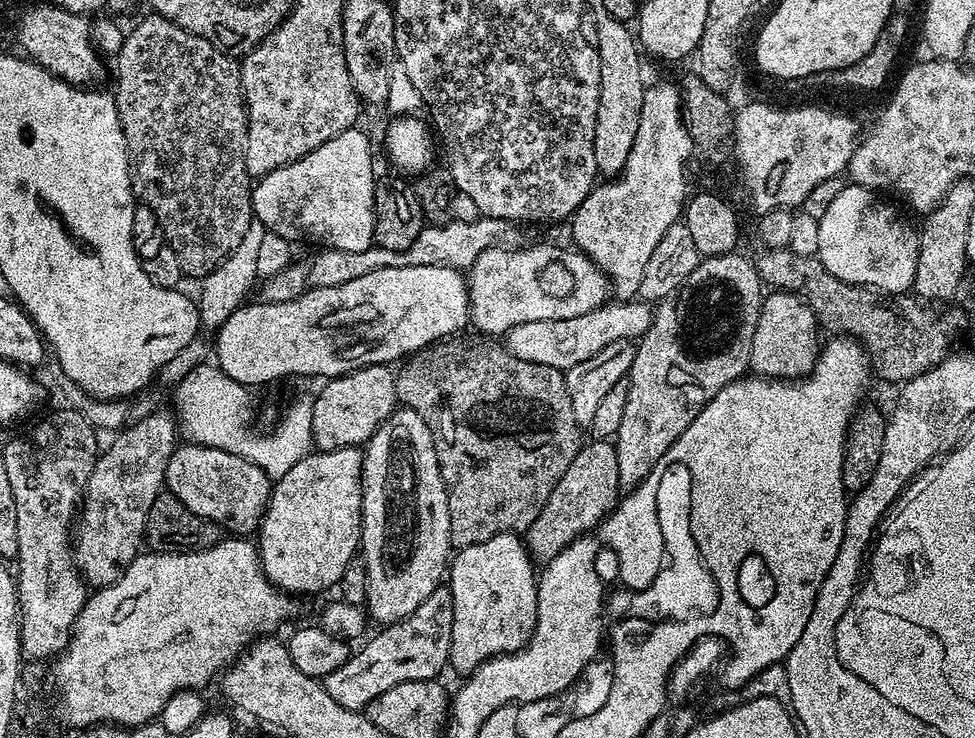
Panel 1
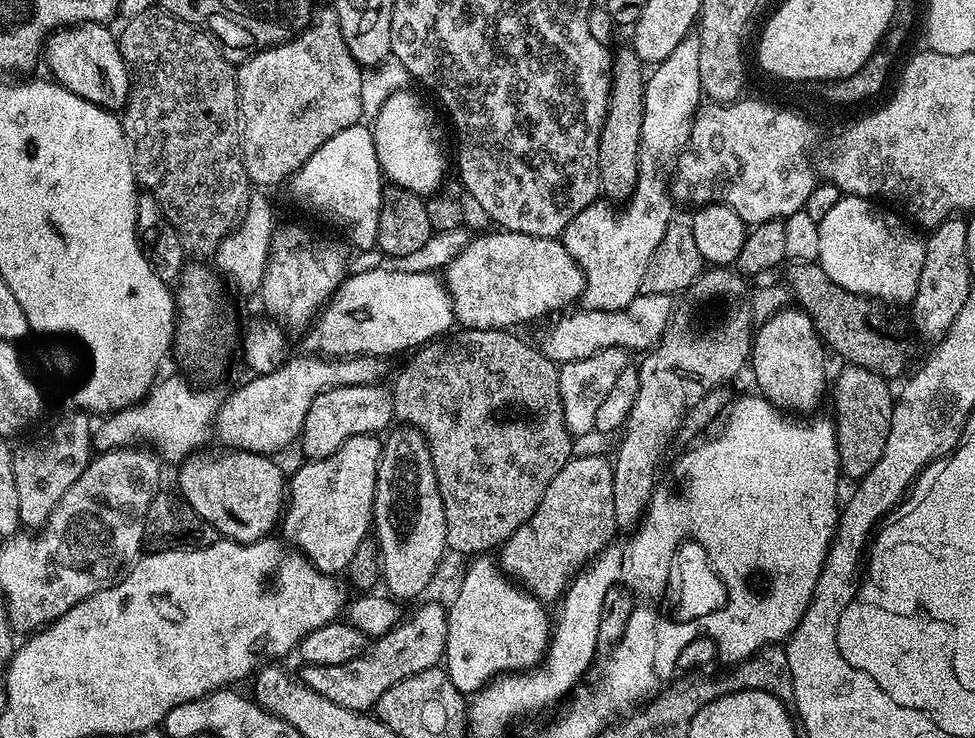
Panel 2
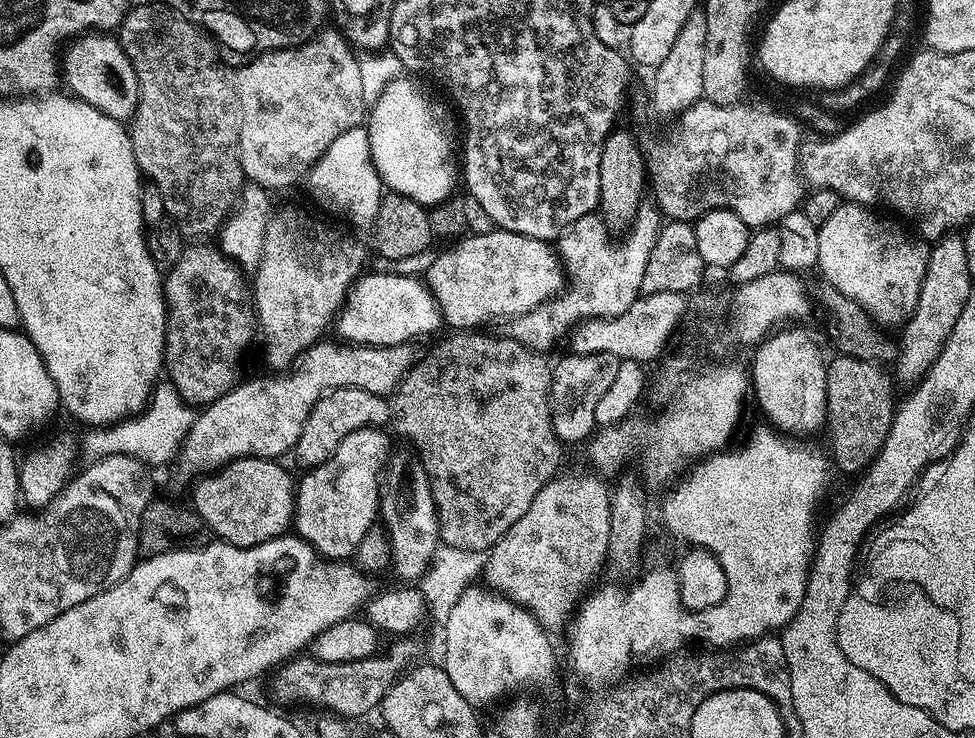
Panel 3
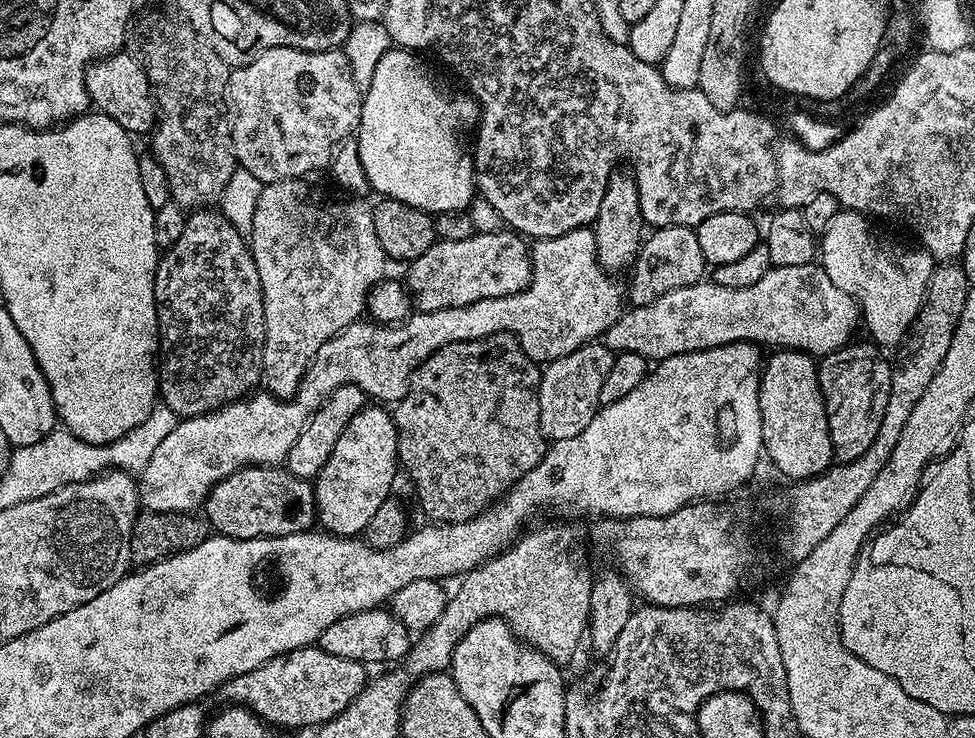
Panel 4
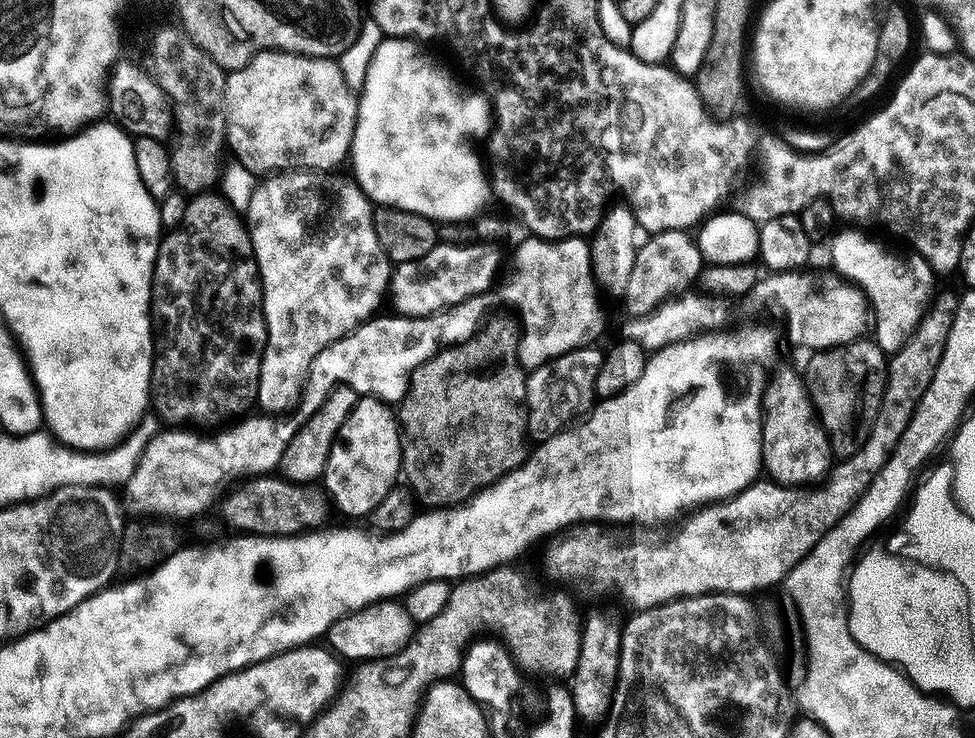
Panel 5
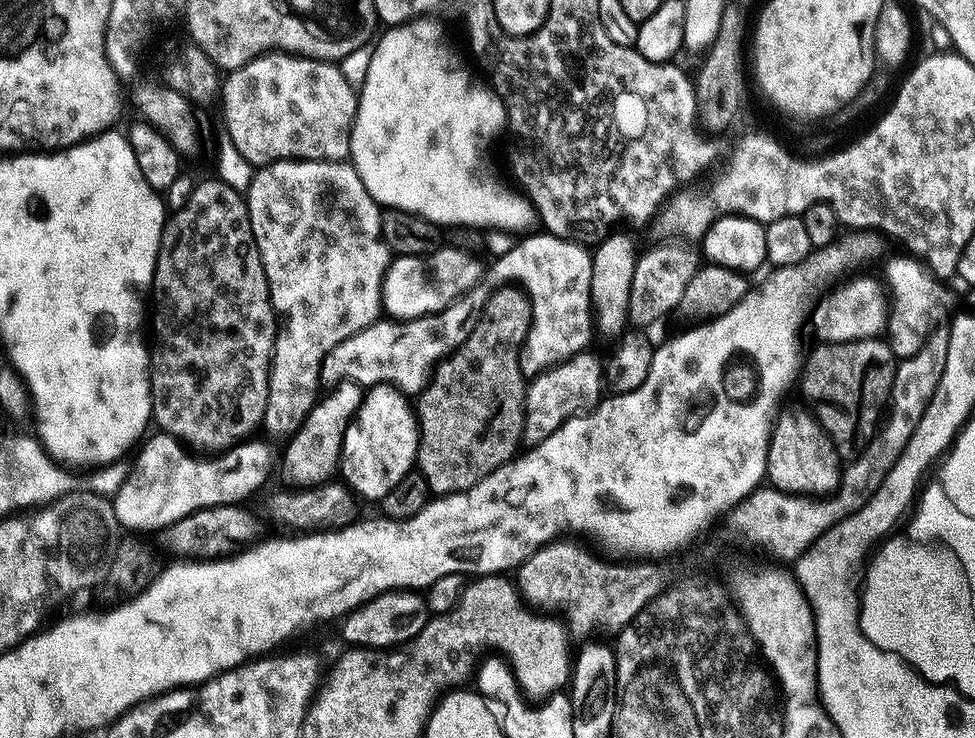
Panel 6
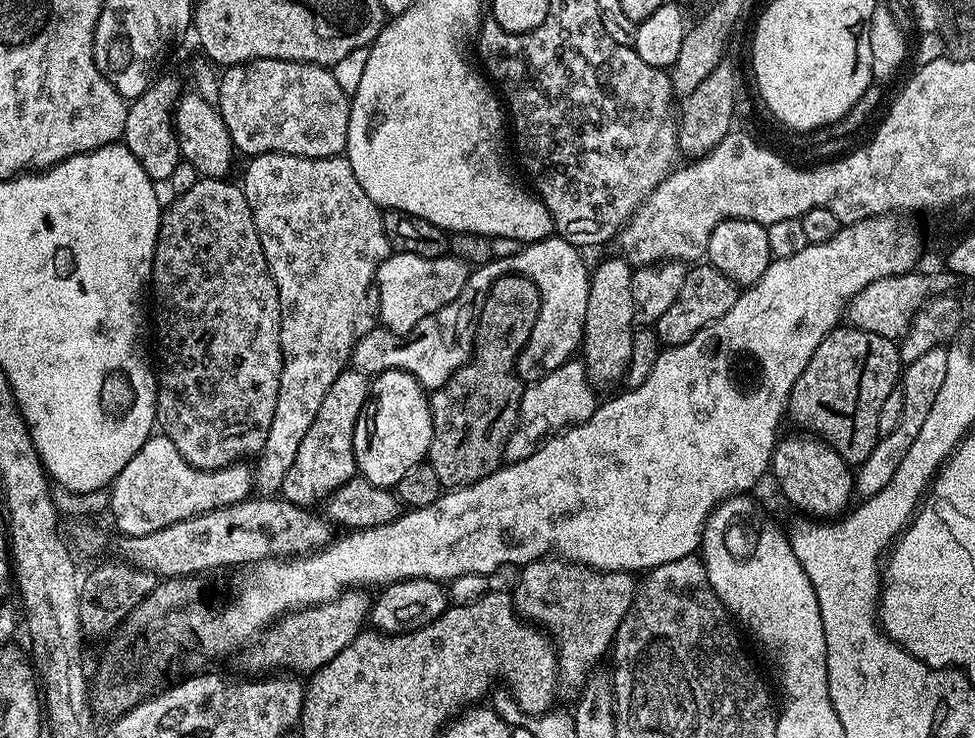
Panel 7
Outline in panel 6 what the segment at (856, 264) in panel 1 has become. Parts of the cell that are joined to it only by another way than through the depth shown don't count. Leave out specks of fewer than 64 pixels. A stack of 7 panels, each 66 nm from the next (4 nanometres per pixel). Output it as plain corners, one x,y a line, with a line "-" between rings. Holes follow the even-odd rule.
908,254
903,255
896,256
889,262
888,280
886,279
887,287
890,289
886,339
892,348
892,353
898,358
913,356
924,345
929,334
935,328
941,327
953,315
957,307
947,283
937,280
931,272
926,270
921,261

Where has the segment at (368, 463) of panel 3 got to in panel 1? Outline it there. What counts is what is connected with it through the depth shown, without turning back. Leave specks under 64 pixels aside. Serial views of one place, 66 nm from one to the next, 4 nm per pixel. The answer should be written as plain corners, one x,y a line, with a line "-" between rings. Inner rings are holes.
359,447
339,448
338,450
330,450
329,452
313,450
298,462
294,462
294,466
290,466
290,470
286,470
286,474
279,476
275,483
273,483
272,497
268,500
268,508
264,511
264,517
258,529
258,537
260,536
260,540
258,539
258,547
260,549
260,565
268,575
268,581
276,585
280,591
289,594
297,594
296,592
324,592
327,588
335,589
342,578
342,570
346,570
346,566
350,561
357,559
360,546
362,490
364,489
362,486
363,465
364,453

